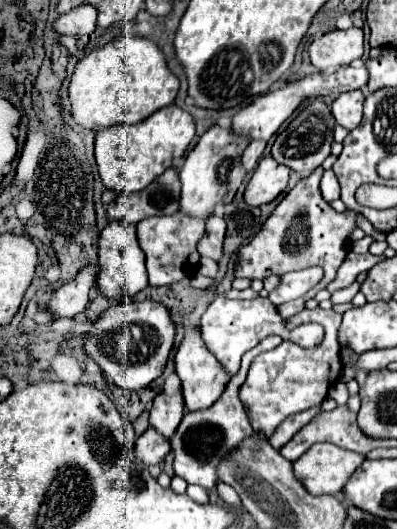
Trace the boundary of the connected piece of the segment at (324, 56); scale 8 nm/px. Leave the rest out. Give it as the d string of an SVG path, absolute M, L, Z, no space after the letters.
M350 27L346 31L340 29L328 31L322 37L314 39L308 47L312 65L318 71L348 65L354 59L360 59L362 51L364 51L364 33L362 29L356 27Z

